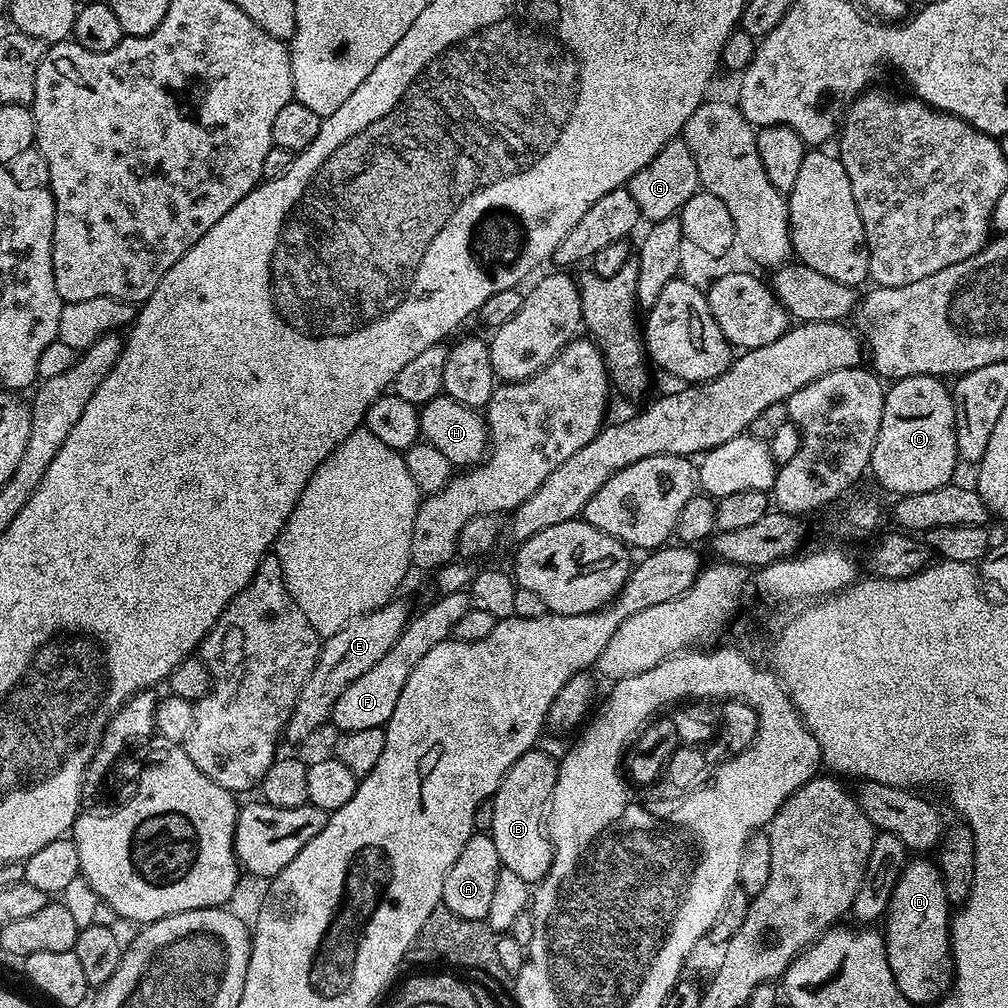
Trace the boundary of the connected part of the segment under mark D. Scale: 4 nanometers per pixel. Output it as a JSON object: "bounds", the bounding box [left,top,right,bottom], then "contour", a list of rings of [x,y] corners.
{"bounds":[883,858,954,1006],"contour":[[[912,858],[904,865],[883,924],[886,958],[890,962],[890,974],[894,974],[894,982],[898,982],[898,990],[906,994],[914,1006],[932,1006],[947,996],[954,979],[950,905],[944,879],[933,861],[931,864],[928,858]]]}

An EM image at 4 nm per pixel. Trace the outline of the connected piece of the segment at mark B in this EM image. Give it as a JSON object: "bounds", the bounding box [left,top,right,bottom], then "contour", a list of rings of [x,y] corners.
{"bounds":[490,750,557,882],"contour":[[[541,750],[522,754],[505,774],[503,782],[492,797],[494,822],[490,833],[494,846],[498,846],[500,863],[529,882],[539,882],[550,870],[552,841],[546,827],[546,805],[556,785],[557,761]]]}

